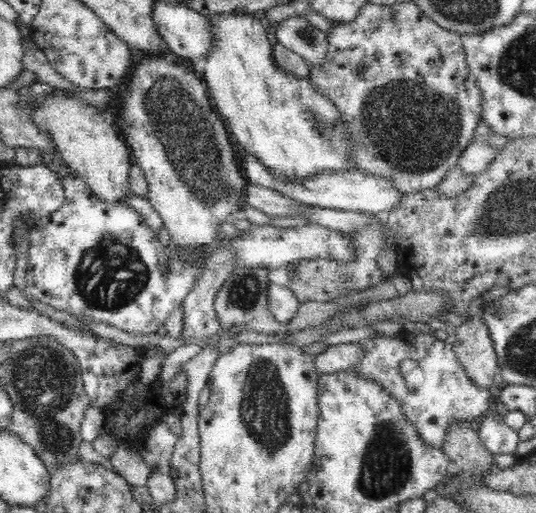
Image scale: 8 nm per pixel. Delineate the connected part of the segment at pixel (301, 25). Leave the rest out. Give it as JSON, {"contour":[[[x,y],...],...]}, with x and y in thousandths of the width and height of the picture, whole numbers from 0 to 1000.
{"contour":[[[543,33],[519,45],[517,82],[563,109],[575,125],[599,125],[610,105],[606,60],[582,51],[567,33]]]}

